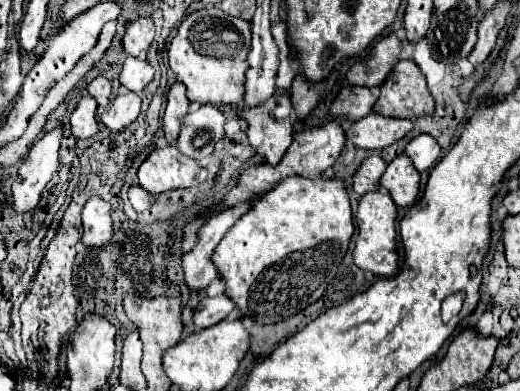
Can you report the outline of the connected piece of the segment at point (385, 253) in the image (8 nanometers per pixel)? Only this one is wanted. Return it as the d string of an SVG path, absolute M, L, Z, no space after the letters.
M373 191L361 197L359 209L357 209L357 241L353 251L353 263L363 269L371 271L381 277L391 277L397 273L397 243L395 243L395 219L397 219L397 207L393 199L385 191Z

